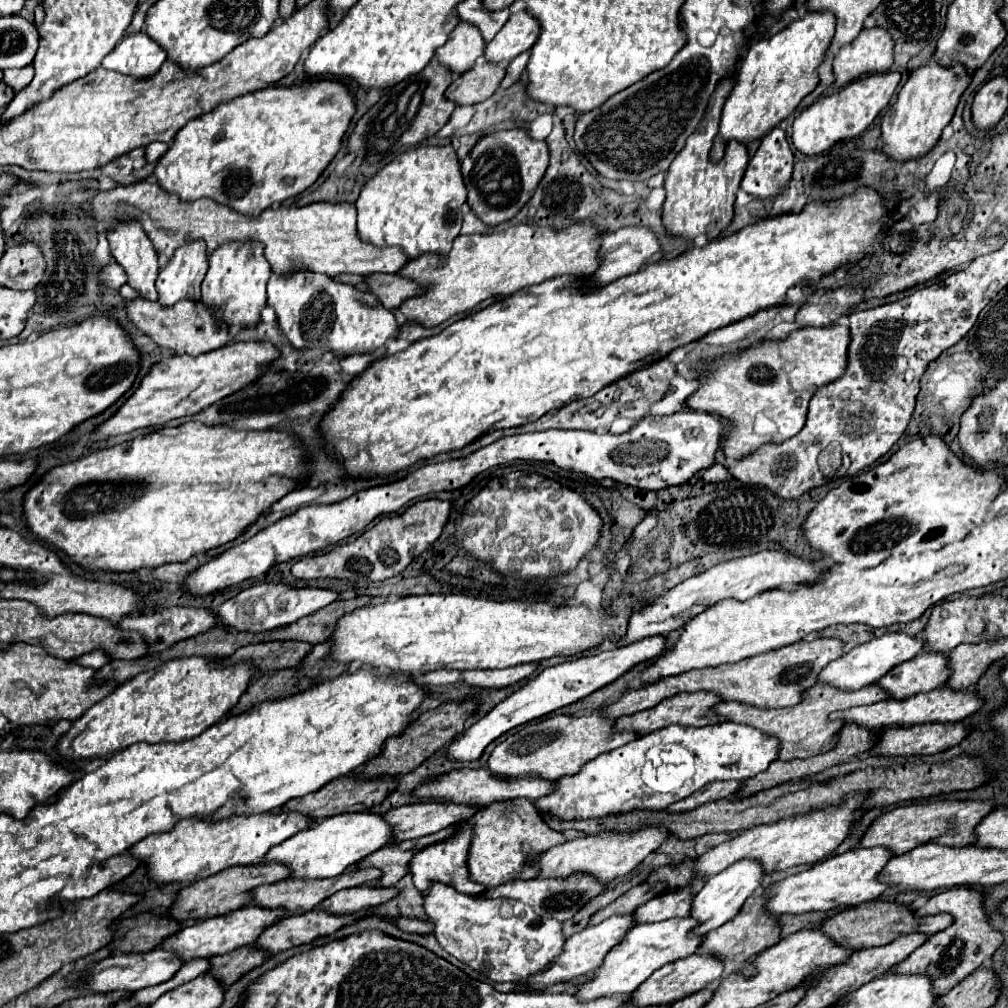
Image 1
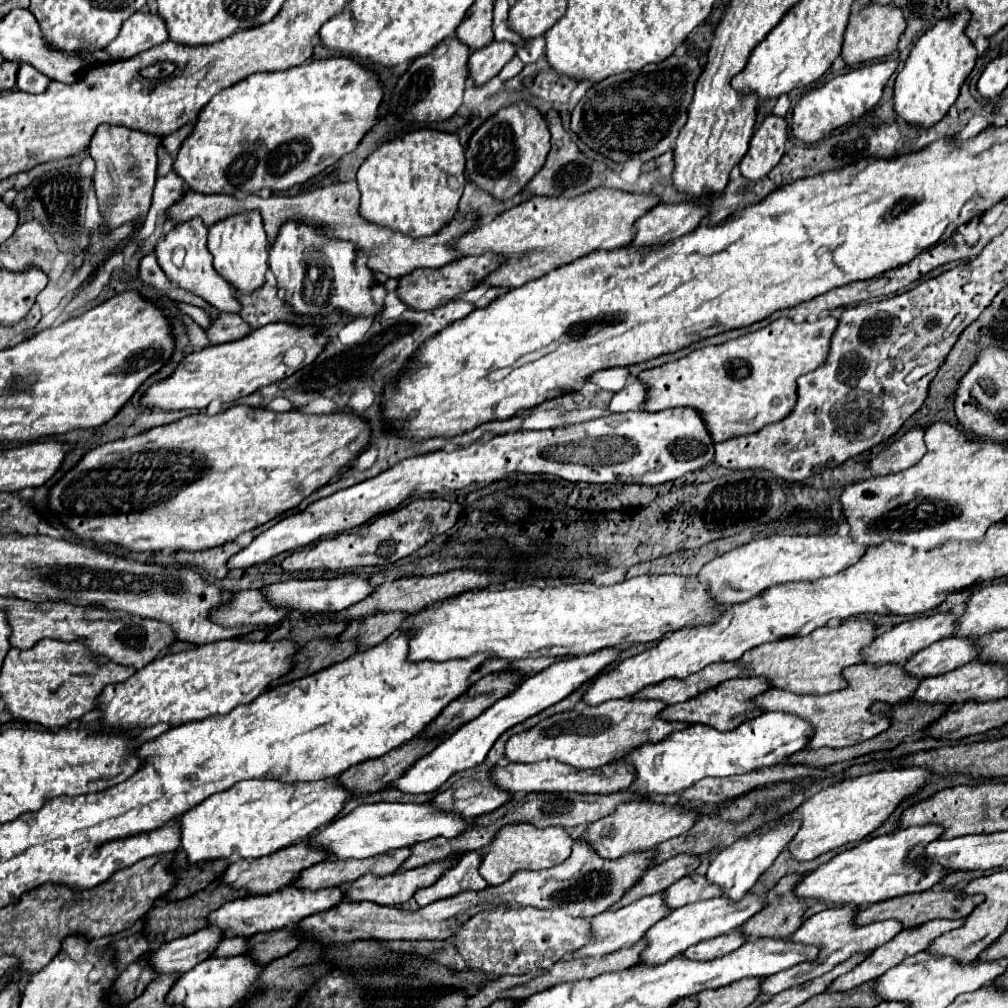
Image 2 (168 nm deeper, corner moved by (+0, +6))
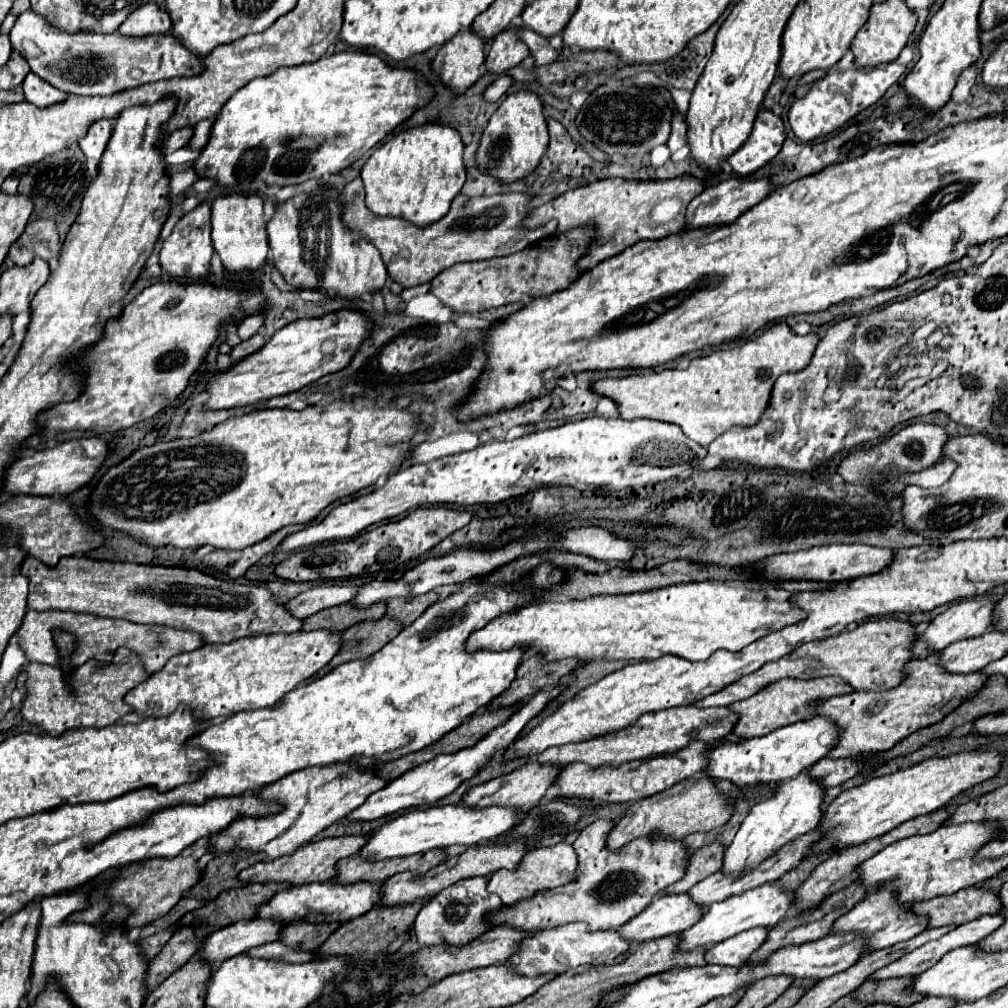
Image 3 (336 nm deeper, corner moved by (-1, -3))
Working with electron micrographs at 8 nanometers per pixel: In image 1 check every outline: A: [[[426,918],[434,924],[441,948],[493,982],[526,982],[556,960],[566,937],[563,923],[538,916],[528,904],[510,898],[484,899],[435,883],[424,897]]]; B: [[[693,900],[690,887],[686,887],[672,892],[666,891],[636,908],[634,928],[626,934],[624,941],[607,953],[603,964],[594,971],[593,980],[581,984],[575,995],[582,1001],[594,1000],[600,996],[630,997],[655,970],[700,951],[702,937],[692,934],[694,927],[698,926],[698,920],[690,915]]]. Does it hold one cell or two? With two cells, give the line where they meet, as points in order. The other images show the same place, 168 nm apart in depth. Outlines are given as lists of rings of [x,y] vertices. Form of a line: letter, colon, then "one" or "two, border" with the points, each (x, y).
A: one
B: two, border (690, 915), (663, 919), (636, 924)

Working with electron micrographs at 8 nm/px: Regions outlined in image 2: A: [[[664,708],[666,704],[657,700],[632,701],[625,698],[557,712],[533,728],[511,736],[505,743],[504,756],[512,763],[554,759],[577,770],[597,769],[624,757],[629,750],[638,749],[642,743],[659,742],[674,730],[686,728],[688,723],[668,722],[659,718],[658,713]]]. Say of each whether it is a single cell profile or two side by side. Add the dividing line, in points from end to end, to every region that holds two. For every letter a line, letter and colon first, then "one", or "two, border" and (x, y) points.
A: one

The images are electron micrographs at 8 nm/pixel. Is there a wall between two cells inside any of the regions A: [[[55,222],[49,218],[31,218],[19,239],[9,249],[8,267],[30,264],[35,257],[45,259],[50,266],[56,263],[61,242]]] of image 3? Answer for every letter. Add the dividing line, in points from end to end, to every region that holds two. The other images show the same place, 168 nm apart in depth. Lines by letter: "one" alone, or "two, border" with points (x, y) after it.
A: one

